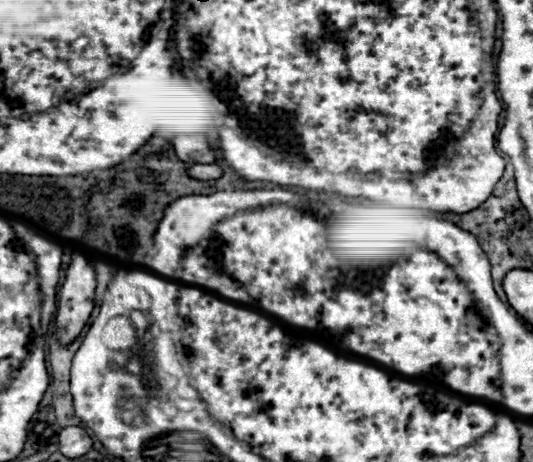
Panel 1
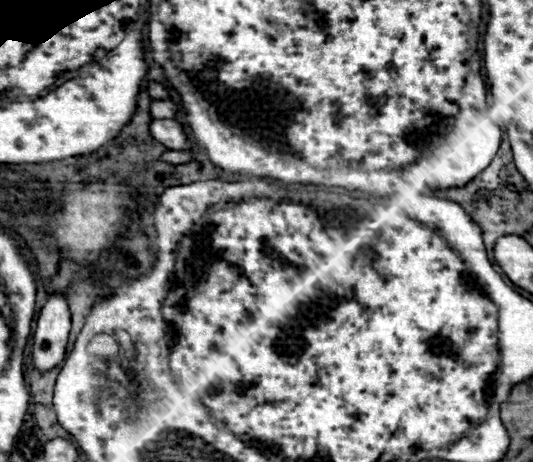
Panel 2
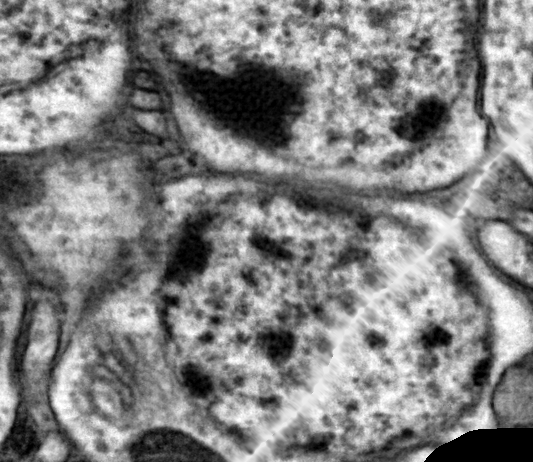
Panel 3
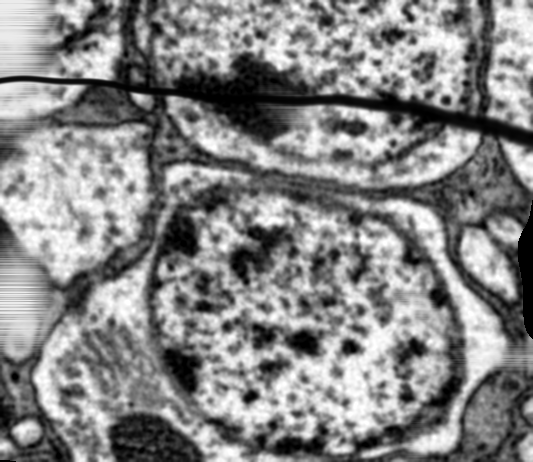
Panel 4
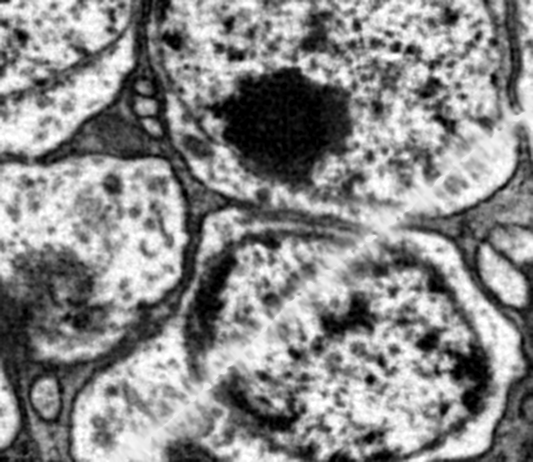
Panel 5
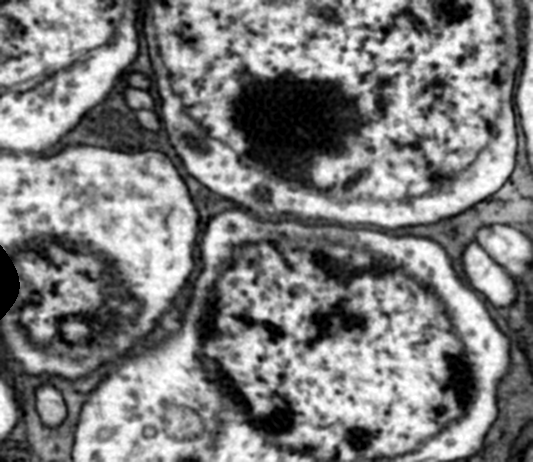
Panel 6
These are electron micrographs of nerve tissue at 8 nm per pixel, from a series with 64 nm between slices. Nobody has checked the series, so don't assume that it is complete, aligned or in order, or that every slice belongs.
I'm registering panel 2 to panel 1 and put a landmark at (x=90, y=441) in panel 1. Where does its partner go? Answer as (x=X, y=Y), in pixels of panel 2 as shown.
(x=78, y=449)

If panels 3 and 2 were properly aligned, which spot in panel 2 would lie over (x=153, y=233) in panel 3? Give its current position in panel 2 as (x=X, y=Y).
(x=160, y=241)

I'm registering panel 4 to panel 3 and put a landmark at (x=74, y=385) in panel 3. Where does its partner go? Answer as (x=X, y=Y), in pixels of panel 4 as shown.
(x=56, y=362)

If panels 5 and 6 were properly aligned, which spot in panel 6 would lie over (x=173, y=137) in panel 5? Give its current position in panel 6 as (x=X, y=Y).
(x=176, y=134)

